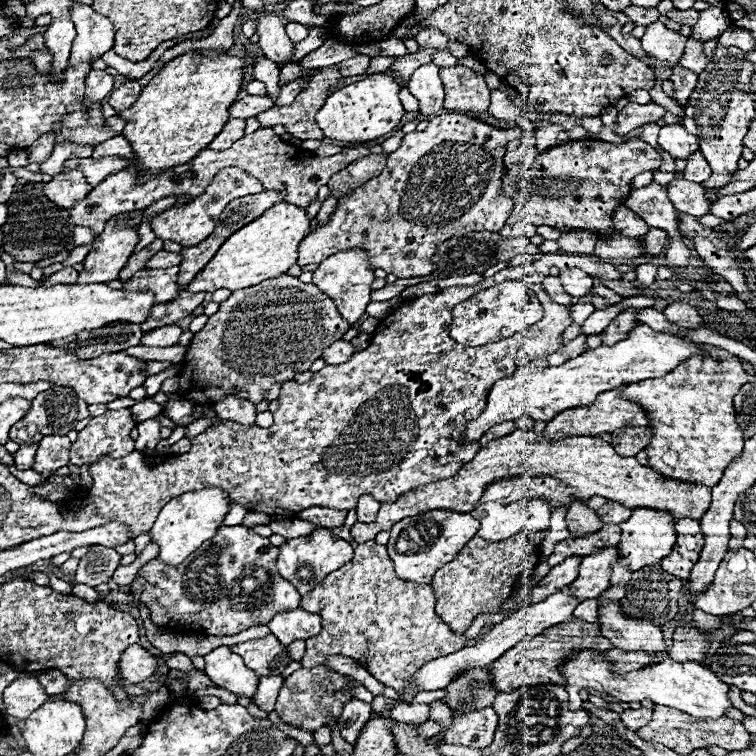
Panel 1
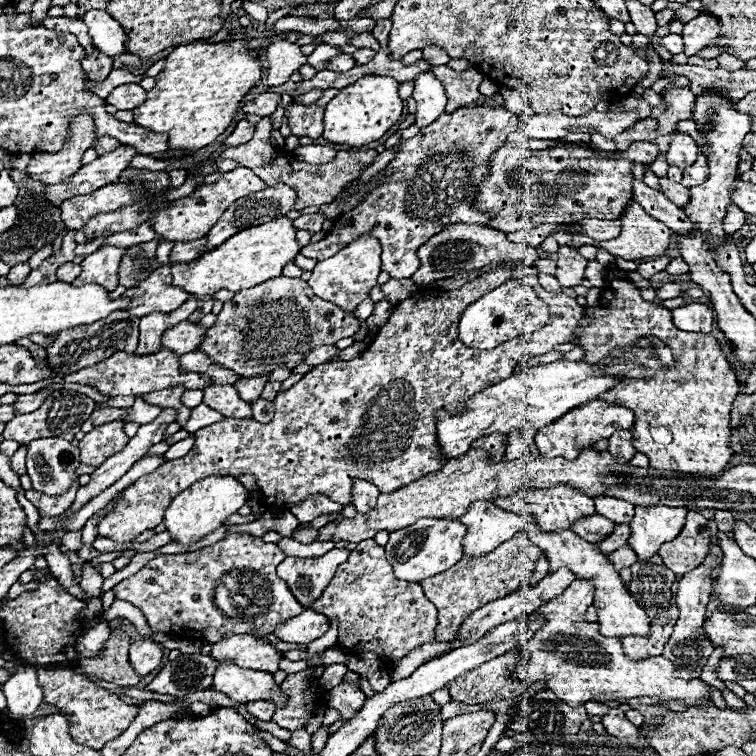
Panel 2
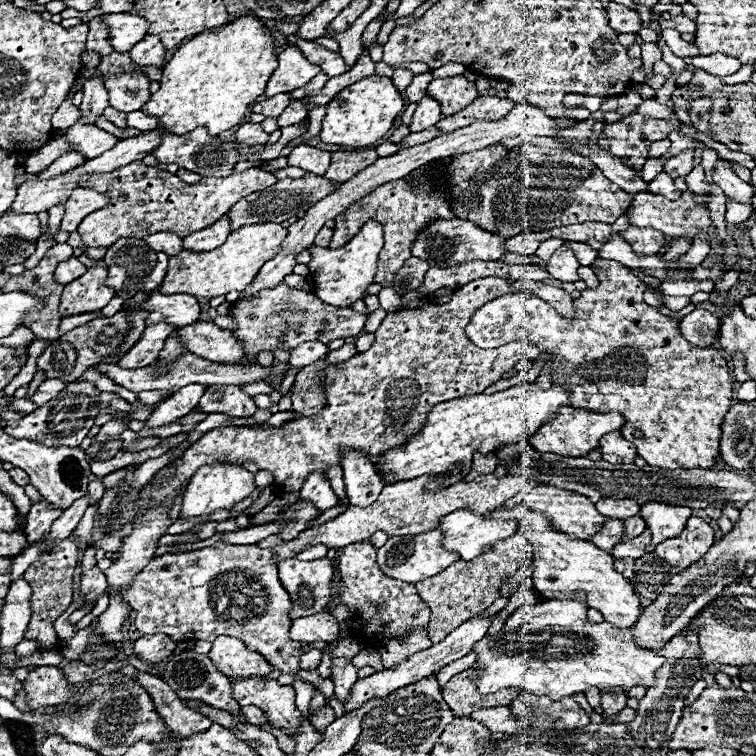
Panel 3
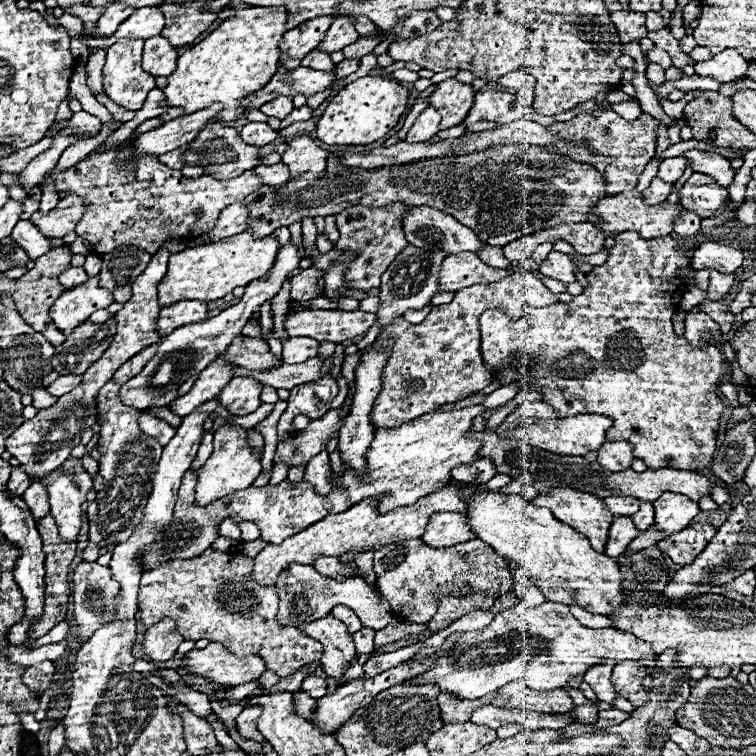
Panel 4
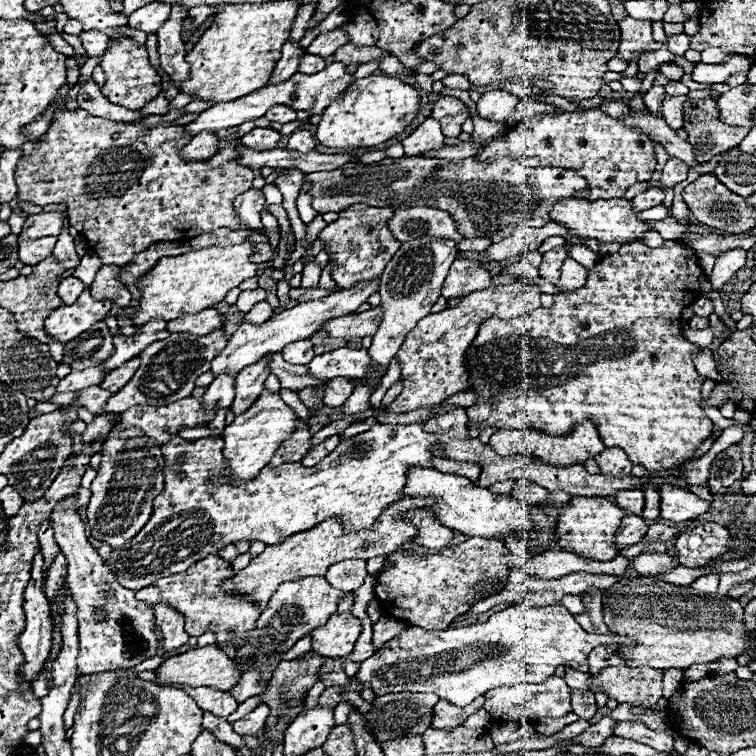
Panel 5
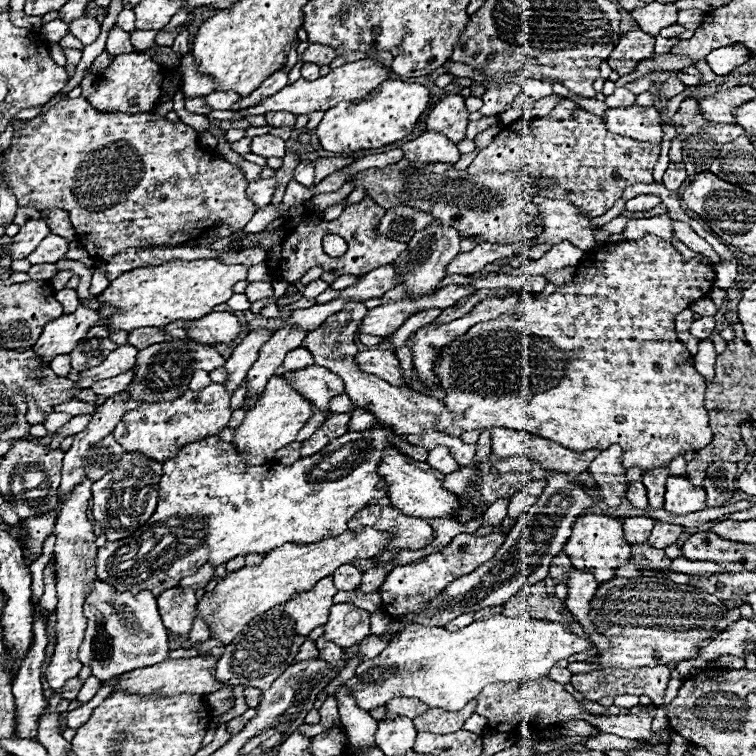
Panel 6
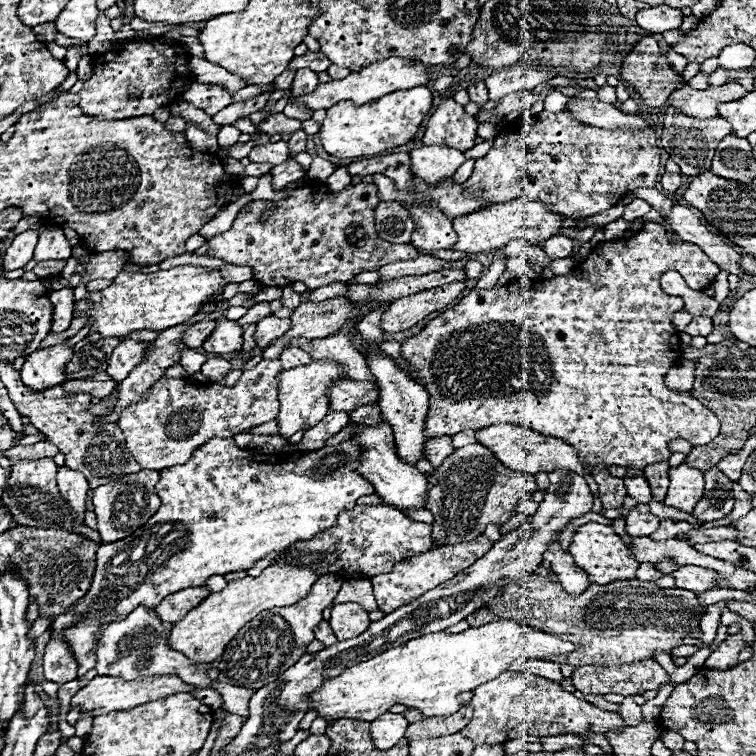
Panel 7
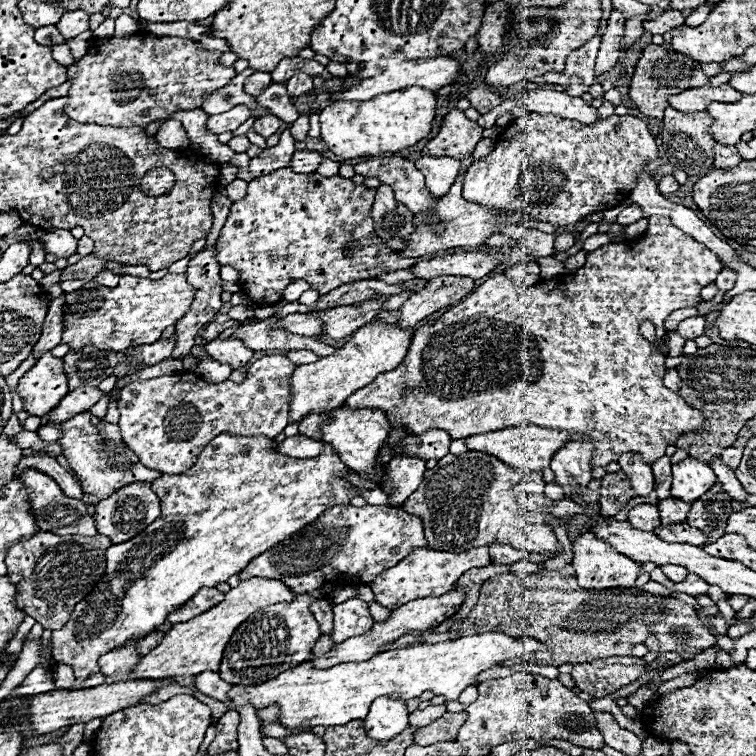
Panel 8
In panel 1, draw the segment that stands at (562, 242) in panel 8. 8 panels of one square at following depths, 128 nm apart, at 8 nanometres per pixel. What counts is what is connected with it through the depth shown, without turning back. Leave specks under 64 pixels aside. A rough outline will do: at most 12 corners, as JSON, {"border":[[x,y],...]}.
{"border":[[580,268],[560,270],[564,290],[584,298],[594,286]]}

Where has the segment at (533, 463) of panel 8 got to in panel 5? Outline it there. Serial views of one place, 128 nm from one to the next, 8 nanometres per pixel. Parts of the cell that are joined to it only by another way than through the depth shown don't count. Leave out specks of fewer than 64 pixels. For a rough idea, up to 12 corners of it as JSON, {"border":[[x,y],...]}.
{"border":[[592,422],[566,436],[532,428],[492,434],[500,456],[528,454],[556,466],[584,464],[606,446]]}

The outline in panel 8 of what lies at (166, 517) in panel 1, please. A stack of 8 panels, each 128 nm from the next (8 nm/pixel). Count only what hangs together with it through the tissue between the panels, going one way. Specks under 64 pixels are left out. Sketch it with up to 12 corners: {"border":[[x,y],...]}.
{"border":[[364,324],[292,376],[290,422],[338,408],[404,360],[414,328]]}

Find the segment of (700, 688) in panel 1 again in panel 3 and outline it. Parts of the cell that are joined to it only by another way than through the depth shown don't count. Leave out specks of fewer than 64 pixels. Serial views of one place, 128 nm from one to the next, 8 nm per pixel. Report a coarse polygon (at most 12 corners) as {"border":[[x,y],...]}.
{"border":[[522,606],[476,642],[480,694],[650,686],[664,656],[586,620]]}

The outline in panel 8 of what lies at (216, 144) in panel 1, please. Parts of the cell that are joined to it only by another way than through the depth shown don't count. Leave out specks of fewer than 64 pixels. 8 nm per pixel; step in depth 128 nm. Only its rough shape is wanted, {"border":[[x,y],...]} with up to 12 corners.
{"border":[[288,130],[280,142],[250,160],[250,174],[260,178],[272,170],[288,168],[294,138]]}

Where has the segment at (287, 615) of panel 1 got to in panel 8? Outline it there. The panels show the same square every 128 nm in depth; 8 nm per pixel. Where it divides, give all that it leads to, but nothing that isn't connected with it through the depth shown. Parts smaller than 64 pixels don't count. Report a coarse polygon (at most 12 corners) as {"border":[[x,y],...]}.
{"border":[[350,598],[332,606],[334,642],[366,634],[368,604]]}

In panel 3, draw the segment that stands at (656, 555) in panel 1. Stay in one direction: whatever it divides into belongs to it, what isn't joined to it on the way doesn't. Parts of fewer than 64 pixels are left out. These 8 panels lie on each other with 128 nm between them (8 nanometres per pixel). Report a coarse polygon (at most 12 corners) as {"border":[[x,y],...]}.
{"border":[[648,502],[640,506],[652,552],[684,530],[692,510]]}

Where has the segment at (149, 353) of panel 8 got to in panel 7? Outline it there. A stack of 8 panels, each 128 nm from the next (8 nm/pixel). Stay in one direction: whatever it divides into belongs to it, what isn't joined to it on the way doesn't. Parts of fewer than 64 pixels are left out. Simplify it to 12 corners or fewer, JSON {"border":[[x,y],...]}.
{"border":[[120,340],[108,374],[122,382],[142,360],[148,342]]}

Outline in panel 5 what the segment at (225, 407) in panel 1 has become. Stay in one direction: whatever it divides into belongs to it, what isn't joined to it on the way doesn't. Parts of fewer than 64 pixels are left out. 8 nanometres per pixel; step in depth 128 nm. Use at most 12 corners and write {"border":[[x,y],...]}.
{"border":[[262,356],[236,376],[232,412],[244,414],[264,390],[270,374],[268,358]]}

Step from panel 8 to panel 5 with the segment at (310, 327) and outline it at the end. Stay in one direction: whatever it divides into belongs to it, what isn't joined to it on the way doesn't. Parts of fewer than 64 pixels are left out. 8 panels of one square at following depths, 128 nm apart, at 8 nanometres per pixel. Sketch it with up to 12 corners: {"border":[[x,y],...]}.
{"border":[[220,374],[206,388],[204,406],[232,406],[236,374]]}

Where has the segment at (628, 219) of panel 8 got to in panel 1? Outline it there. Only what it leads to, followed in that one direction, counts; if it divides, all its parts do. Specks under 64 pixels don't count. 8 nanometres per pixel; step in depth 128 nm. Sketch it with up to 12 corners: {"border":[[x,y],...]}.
{"border":[[674,178],[668,198],[676,210],[692,216],[710,212],[696,182]]}

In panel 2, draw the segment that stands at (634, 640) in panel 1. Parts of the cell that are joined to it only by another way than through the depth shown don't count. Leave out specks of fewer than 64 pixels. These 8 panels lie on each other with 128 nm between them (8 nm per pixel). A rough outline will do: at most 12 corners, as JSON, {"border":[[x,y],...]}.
{"border":[[538,532],[548,574],[568,566],[594,582],[604,636],[648,634],[646,612],[596,544]]}

